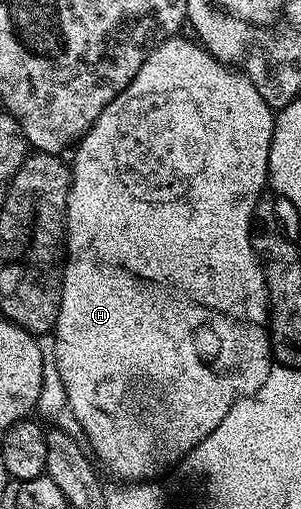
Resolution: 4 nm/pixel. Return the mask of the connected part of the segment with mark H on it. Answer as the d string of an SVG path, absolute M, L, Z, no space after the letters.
M181 38L163 41L150 53L131 85L99 113L93 128L76 144L71 158L69 204L65 214L67 258L61 280L61 312L57 314L55 328L57 368L65 389L67 411L77 418L82 433L89 438L87 447L92 458L121 479L117 481L125 483L153 481L176 468L191 449L227 417L227 409L231 409L235 401L251 397L251 393L267 381L269 368L275 363L269 344L269 294L265 274L249 240L258 214L257 202L267 191L275 111L259 97L259 89L251 85L244 73L228 63L220 63L200 42Z

